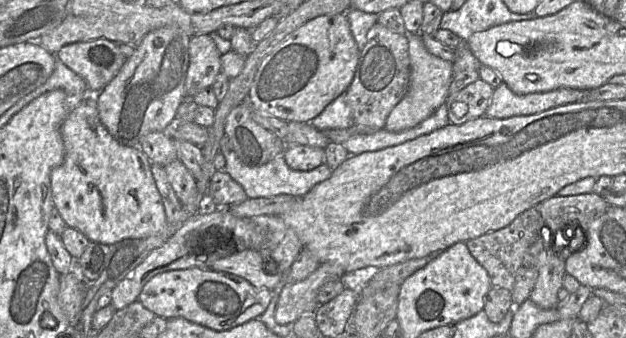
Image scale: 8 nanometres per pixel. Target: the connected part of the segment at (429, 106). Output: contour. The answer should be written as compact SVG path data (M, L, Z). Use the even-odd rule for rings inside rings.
M419 33L408 34L410 84L406 95L387 118L386 130L400 132L413 128L430 117L449 97L453 80L452 63L429 53Z

